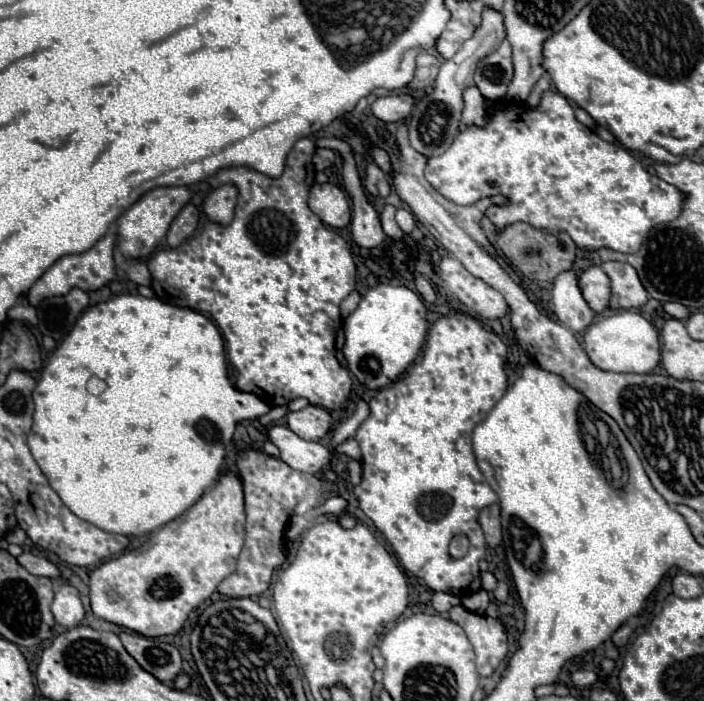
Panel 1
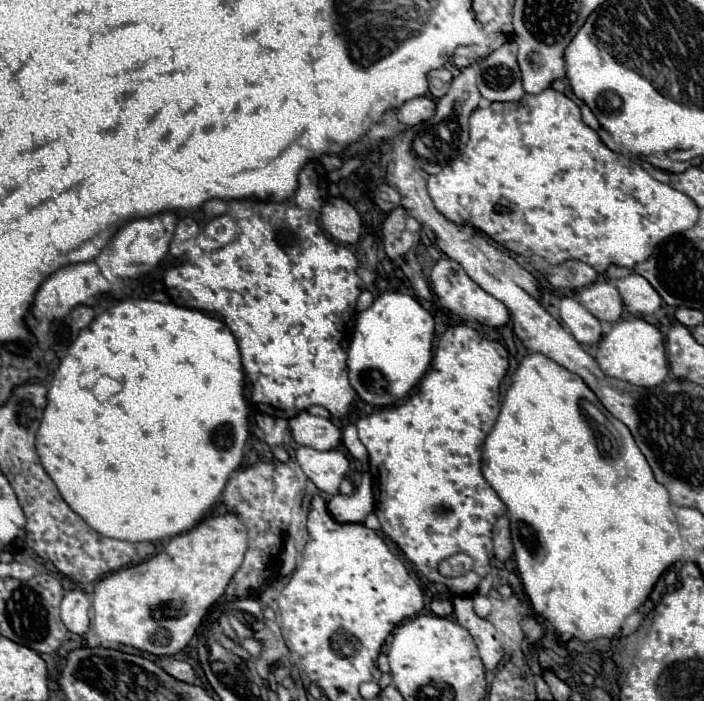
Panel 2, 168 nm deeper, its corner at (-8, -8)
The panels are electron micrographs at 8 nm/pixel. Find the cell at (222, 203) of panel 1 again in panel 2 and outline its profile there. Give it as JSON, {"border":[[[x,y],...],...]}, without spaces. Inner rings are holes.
{"border":[[[220,214],[214,216],[206,226],[204,226],[204,234],[214,238],[220,246],[224,246],[226,242],[232,242],[238,236],[238,228],[236,228],[236,220],[230,214]]]}

